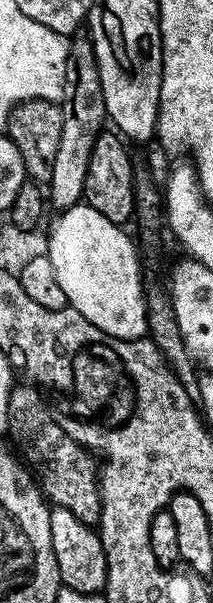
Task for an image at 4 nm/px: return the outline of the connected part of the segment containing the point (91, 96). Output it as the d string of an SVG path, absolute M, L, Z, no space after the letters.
M76 35L68 42L66 79L64 80L64 122L62 140L58 143L58 155L54 158L54 175L46 183L50 205L63 211L81 204L86 187L86 171L90 167L90 151L94 151L96 137L108 121L106 99L102 99L102 79L98 75L98 59L94 55L92 38Z

